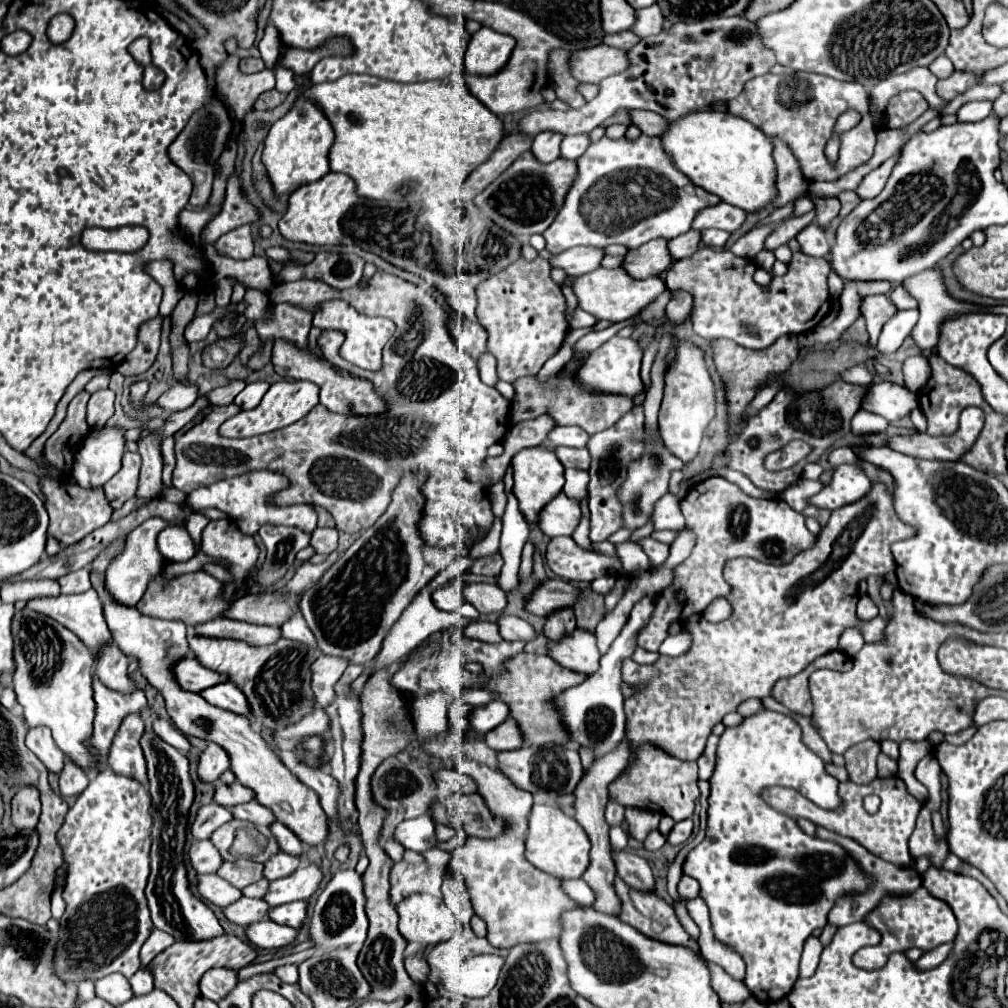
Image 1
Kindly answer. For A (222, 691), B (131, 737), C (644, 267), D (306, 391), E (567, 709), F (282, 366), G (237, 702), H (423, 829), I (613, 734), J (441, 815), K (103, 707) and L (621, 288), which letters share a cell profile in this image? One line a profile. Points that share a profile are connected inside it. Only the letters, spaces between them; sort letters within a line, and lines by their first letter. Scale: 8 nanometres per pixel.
A G
B
C
D
E I
F
H
J
K
L

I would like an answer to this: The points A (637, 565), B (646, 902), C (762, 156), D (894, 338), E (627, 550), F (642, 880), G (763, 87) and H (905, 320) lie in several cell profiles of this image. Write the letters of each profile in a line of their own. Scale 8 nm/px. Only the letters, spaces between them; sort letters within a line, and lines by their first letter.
A E
B
C
D H
F
G

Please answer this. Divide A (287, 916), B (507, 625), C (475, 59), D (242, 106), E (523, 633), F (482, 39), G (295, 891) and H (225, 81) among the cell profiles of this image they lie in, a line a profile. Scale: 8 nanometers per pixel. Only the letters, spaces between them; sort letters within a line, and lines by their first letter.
A
B E
C F
D H
G

